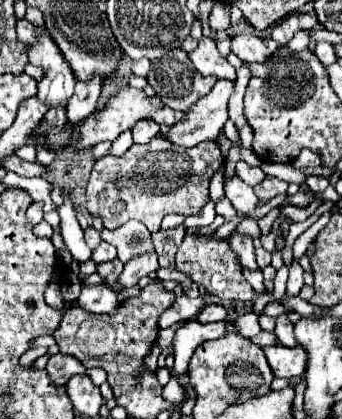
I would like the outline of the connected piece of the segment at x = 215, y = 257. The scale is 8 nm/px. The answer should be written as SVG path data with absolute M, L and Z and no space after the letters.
M185 235L183 243L177 251L175 269L185 273L187 277L191 277L193 283L203 285L207 293L211 293L223 301L249 303L255 299L255 291L241 275L241 263L237 261L237 253L233 253L233 249L229 249L227 239L215 239L209 235Z

